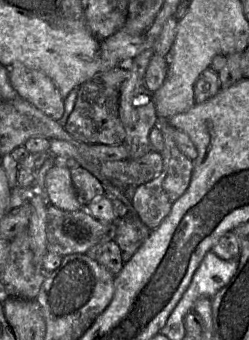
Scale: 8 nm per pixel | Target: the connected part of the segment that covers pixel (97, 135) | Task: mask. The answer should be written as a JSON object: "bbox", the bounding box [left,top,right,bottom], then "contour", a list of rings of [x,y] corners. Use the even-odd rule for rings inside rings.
{"bbox":[64,65,129,145],"contour":[[[119,65],[98,73],[79,86],[73,111],[69,115],[64,129],[77,141],[89,145],[124,144],[126,132],[119,115],[121,87],[129,79],[126,65]]]}

